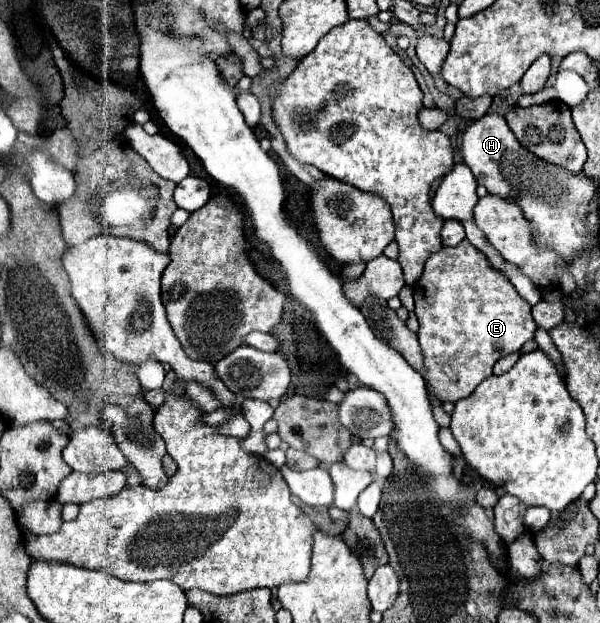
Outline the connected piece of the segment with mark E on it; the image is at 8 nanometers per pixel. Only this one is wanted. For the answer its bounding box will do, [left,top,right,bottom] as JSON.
[413,239,537,403]

